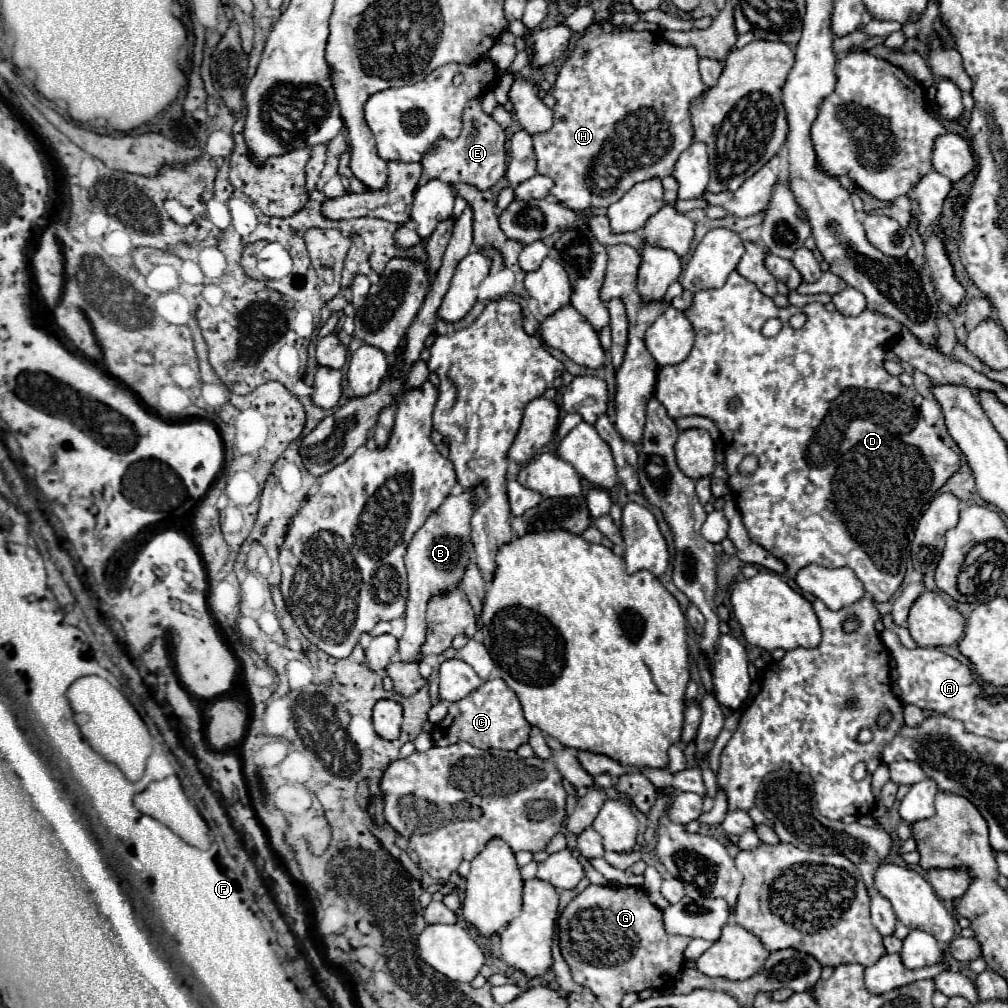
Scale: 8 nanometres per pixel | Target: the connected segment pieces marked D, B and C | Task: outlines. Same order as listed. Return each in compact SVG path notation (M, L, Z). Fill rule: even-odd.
M733 271L727 277L723 287L697 291L695 299L693 299L693 307L689 311L685 311L685 315L693 323L693 329L695 329L695 335L697 335L695 345L693 345L693 349L691 349L691 353L685 361L659 369L657 385L655 385L655 397L665 405L669 417L673 417L673 419L687 417L687 415L703 415L703 417L713 419L717 423L717 427L721 429L723 443L725 443L725 467L727 467L727 473L729 473L729 487L733 491L735 505L737 505L737 509L743 517L743 525L745 525L751 541L765 547L771 555L775 555L783 563L787 561L787 577L789 579L793 579L807 565L821 565L821 567L827 567L827 569L851 567L855 571L855 575L863 581L865 591L877 603L889 601L893 597L893 593L899 589L899 585L903 583L905 569L907 569L905 563L903 563L903 557L901 557L901 549L899 549L899 543L909 543L907 535L905 535L905 527L909 527L913 517L919 519L925 513L933 495L961 467L961 463L959 463L961 459L957 459L957 453L951 447L947 447L939 439L937 431L923 421L923 417L919 413L919 405L921 405L923 397L915 389L907 389L899 381L899 377L889 375L883 367L885 353L889 351L893 339L897 337L897 333L901 333L905 329L903 323L899 323L899 321L895 321L887 315L881 315L873 309L865 309L857 317L845 317L837 309L833 309L833 311L825 309L823 303L809 303L809 305L803 305L803 307L795 307L795 305L777 307L771 297L761 293L753 283L749 283L737 271ZM795 313L805 313L809 317L809 321L801 329L793 329L793 327L787 325L791 315L795 315ZM769 317L777 317L783 323L783 329L775 337L763 337L761 335L761 327ZM733 397L739 399L737 409L729 407L729 399L733 399ZM747 455L755 455L757 461L759 461L757 469L751 475L743 475L739 471L739 463Z
M463 491L459 495L449 495L445 503L425 521L425 525L415 533L409 541L405 553L405 565L409 575L409 597L405 611L405 633L399 643L399 653L403 661L421 659L419 647L421 639L425 639L425 611L427 601L437 591L445 591L445 587L455 587L461 583L461 567L465 567L465 559L473 559L473 543L469 537L469 521L473 515L475 495Z
M489 679L479 689L469 693L465 699L449 705L445 717L443 739L439 739L439 723L433 727L433 745L455 745L469 743L479 749L507 749L517 751L523 743L529 741L531 725L525 721L517 695L507 687L503 679Z

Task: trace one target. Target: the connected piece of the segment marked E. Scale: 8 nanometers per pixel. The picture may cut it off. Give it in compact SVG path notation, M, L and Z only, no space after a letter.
M473 99L465 107L465 123L461 135L453 143L441 143L433 155L425 155L421 161L425 175L421 183L429 179L445 179L451 183L471 183L477 189L493 187L505 175L505 129L481 109L481 101Z

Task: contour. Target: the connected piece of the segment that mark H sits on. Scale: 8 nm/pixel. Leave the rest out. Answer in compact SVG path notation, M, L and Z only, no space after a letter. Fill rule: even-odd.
M591 25L585 35L579 39L577 47L569 53L569 57L565 59L557 81L551 89L553 97L557 99L555 105L555 123L553 129L547 131L545 135L535 135L533 137L533 145L535 145L535 155L537 155L537 171L539 175L547 175L555 181L555 187L551 191L551 195L565 207L569 209L589 209L589 207L609 207L611 203L619 201L635 183L645 181L649 177L667 177L673 173L675 163L679 159L679 155L689 149L691 141L693 141L693 123L691 123L691 101L697 97L703 97L703 93L707 91L701 75L699 75L699 55L695 47L677 47L669 41L663 39L663 35L653 33L653 31L625 31L625 33L617 33L611 29L611 25L605 25L603 29L599 29L597 25Z

